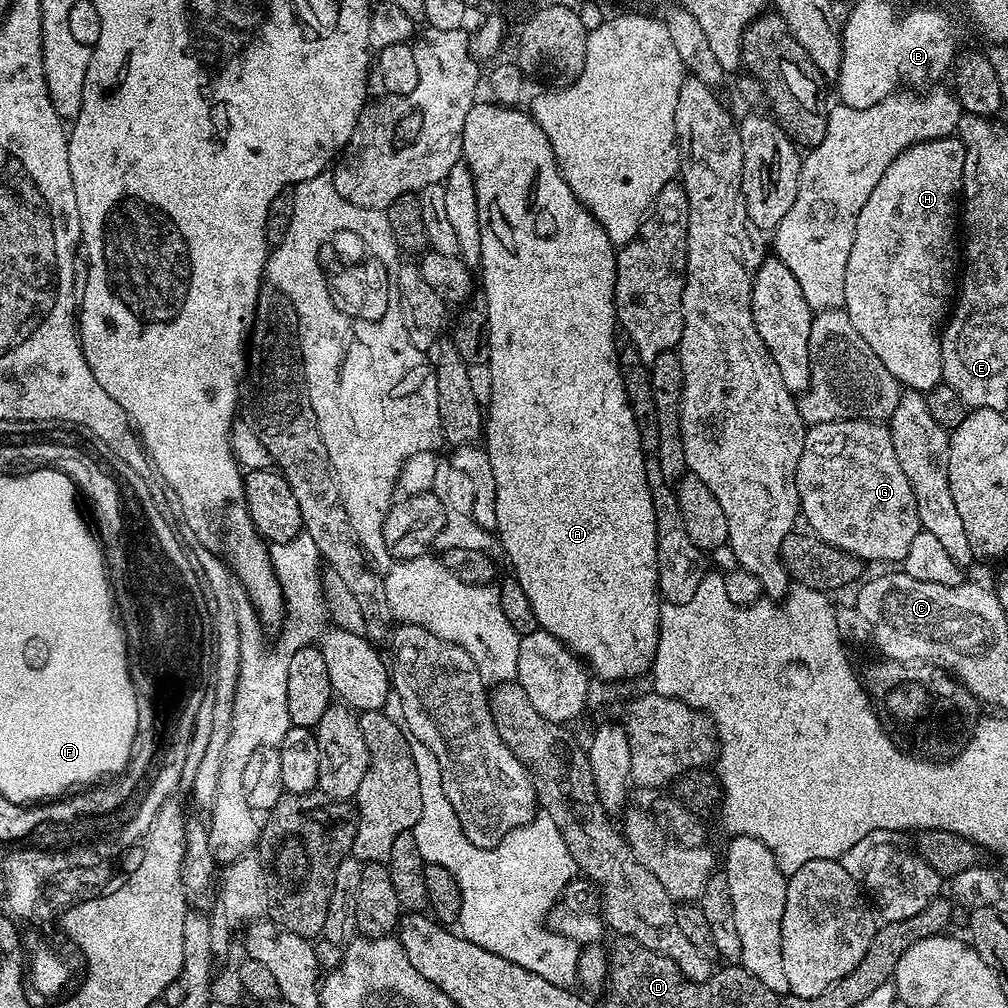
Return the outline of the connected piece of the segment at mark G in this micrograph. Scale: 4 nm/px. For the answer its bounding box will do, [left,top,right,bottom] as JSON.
[796,420,922,562]

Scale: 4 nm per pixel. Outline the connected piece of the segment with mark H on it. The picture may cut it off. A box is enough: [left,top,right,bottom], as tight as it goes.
[843,135,966,394]

